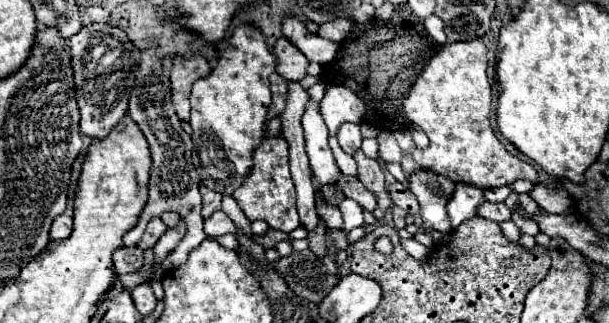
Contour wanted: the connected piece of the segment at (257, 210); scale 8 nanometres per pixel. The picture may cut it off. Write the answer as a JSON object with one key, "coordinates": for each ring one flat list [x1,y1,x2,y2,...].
{"coordinates":[[282,134,278,136,264,136,262,144,254,150,252,156,252,168,242,180,240,188,232,194,232,198,238,202,246,218,252,220,264,220,268,222,270,228,282,230,282,232,292,232,296,226,300,226,298,212,296,212,296,192,294,192,294,182,290,176,288,168,288,142]]}

